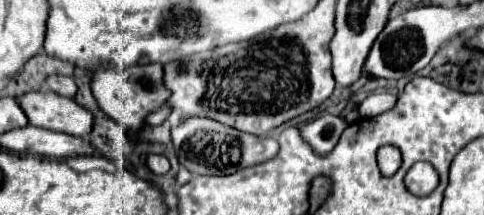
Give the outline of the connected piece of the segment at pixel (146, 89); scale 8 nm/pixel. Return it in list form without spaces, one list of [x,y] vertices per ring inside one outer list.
[[[158,63],[132,67],[128,77],[122,71],[96,71],[92,75],[92,93],[100,109],[112,119],[116,119],[126,131],[140,129],[144,125],[144,117],[152,109],[162,107],[170,95],[162,85],[162,65]]]

